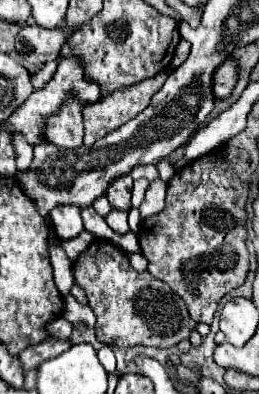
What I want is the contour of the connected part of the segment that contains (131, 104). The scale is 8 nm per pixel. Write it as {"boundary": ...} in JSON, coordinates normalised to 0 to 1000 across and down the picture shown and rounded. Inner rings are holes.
{"boundary":[[[656,173],[517,218],[479,218],[471,228],[440,228],[440,239],[417,239],[371,264],[332,264],[317,279],[324,360],[363,365],[378,350],[425,340],[425,330],[448,330],[456,320],[525,299],[525,289],[541,289],[571,269],[595,234],[618,228],[649,188],[656,188]]]}

